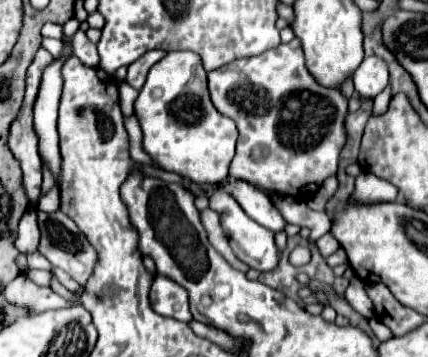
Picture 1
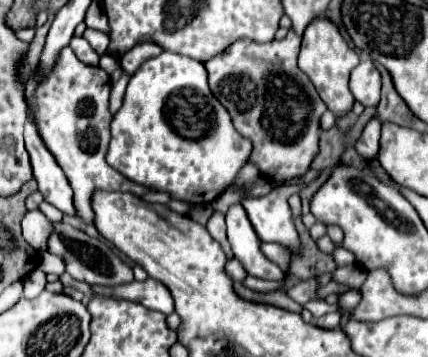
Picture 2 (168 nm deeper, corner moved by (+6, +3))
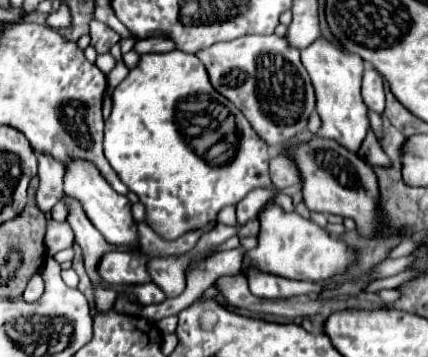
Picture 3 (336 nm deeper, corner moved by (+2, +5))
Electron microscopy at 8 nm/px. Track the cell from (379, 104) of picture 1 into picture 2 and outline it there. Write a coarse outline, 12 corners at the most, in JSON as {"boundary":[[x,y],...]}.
{"boundary":[[372,117],[356,141],[356,151],[372,159],[378,153],[380,119]]}

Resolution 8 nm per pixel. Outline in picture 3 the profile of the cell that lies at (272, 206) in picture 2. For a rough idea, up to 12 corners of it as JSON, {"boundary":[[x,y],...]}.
{"boundary":[[270,199],[244,267],[328,281],[356,257]]}

